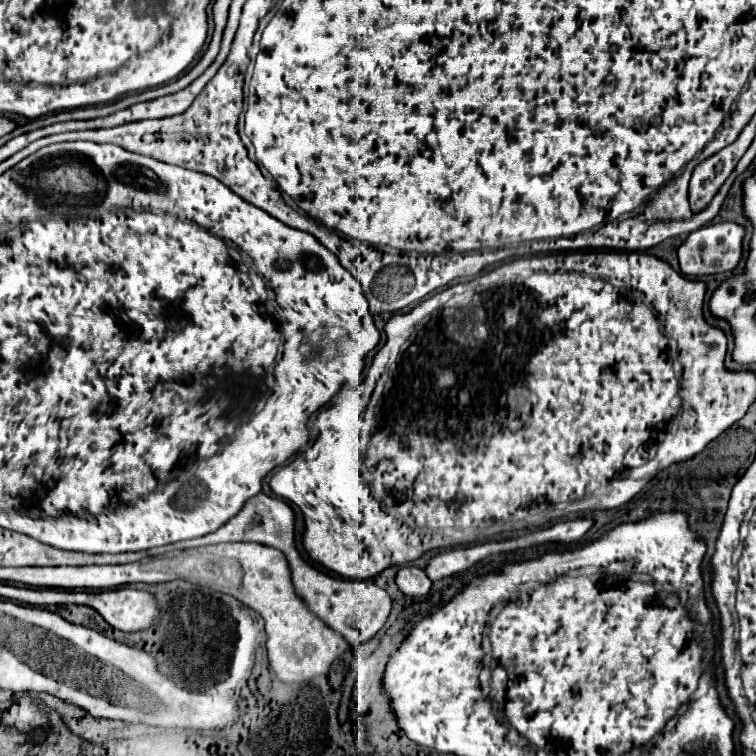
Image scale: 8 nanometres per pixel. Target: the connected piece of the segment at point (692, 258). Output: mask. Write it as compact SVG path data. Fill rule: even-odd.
M716 223L706 225L688 235L688 239L678 247L678 261L684 275L700 277L712 273L728 273L732 271L742 259L742 241L746 229L738 223Z

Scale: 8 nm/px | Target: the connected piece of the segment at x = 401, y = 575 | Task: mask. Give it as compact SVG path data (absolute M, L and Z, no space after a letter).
M402 567L396 575L396 583L400 587L400 591L404 595L410 595L410 597L424 597L430 593L430 587L432 587L432 581L428 579L428 575L418 569L418 567Z

